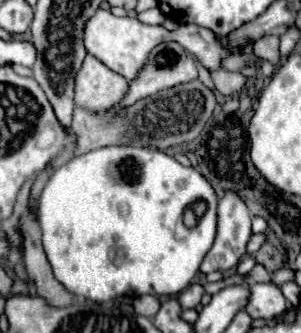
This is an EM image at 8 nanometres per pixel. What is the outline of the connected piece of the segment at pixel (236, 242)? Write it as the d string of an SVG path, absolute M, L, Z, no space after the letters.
M228 191L218 203L218 235L202 261L200 271L204 275L212 271L228 271L240 263L250 241L250 211L244 201Z

